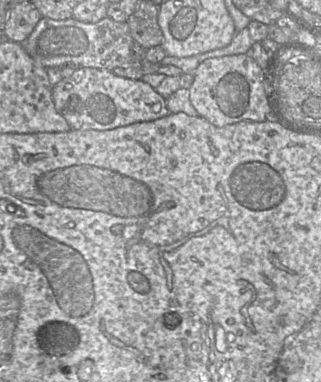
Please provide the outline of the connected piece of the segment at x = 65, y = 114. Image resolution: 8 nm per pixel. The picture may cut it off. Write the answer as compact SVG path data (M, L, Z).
M78 67L70 76L62 78L52 86L52 100L55 110L68 123L71 129L111 129L136 122L152 121L166 116L166 98L156 93L141 79L128 79L113 74L106 69Z

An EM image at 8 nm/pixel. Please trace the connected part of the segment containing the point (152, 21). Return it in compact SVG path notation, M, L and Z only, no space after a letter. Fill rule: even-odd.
M138 2L135 11L127 19L130 35L137 45L144 49L162 45L163 35L158 25L158 10L148 2Z

